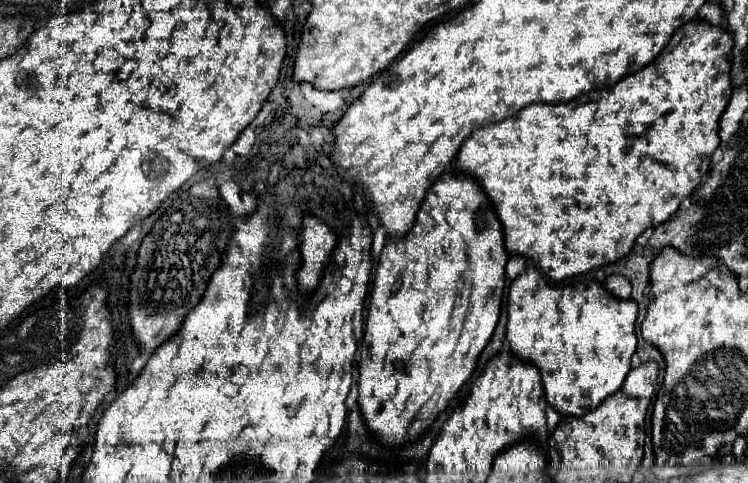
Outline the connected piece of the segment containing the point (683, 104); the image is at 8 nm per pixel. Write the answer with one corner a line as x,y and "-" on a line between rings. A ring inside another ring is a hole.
692,20
684,24
684,28
676,30
672,40
668,42
668,48
656,56
656,62
644,66
640,72
634,72
630,76
624,76
618,84
612,88
602,88
590,94
584,94
568,104
532,104
522,108
518,114
514,114
510,120
504,120
500,124
490,124
484,128
478,128
464,140
456,162
454,162
454,172
472,176
480,180
482,190
490,198
498,220
502,222
504,230
504,246
510,256
524,256
534,262
534,266
544,272
552,282
562,282
568,278
574,278
578,274
586,274
590,270
598,270
604,264
616,262
624,258
632,246
634,240
650,226
656,226
660,222
666,222
678,208
680,202
690,196
690,192
700,184
700,180
708,174
708,166
712,160
714,150
720,144
718,136
718,120
724,108
730,102
732,96
732,86
730,86
730,50
732,50
732,36
718,26
710,26
700,20

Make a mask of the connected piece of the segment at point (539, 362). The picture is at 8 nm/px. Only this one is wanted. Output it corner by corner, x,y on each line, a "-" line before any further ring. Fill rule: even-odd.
530,266
510,284
506,340
516,358
534,364
540,370
550,406
560,416
582,416
584,412
598,408
604,398
612,396
612,392
622,386
626,374
630,372
630,358
636,352
636,316
638,306
634,300
618,300
610,296
598,282
588,280
570,286
548,284
548,280

